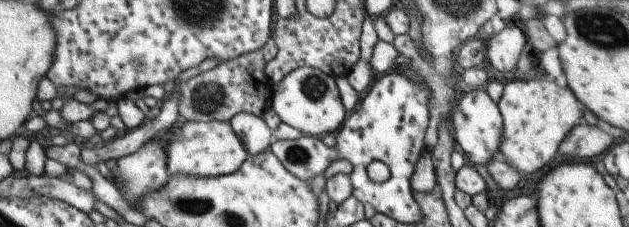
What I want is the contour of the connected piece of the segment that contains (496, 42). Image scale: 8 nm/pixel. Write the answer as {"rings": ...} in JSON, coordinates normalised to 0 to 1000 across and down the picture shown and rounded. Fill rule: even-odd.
{"rings":[[[806,106],[801,132],[774,181],[776,273],[785,304],[798,322],[811,322],[824,300],[838,172],[835,172],[835,145],[822,110]]]}

